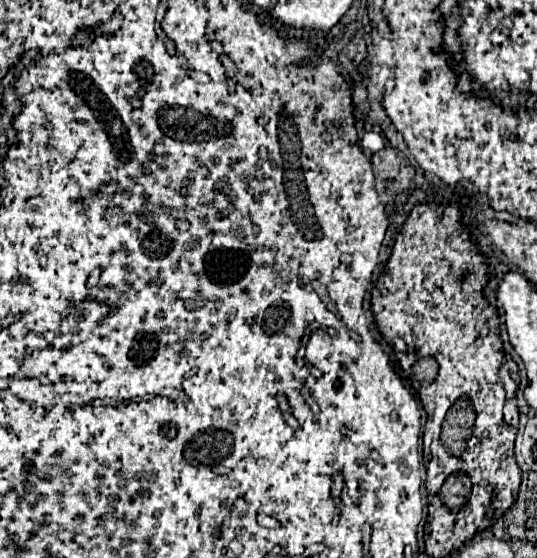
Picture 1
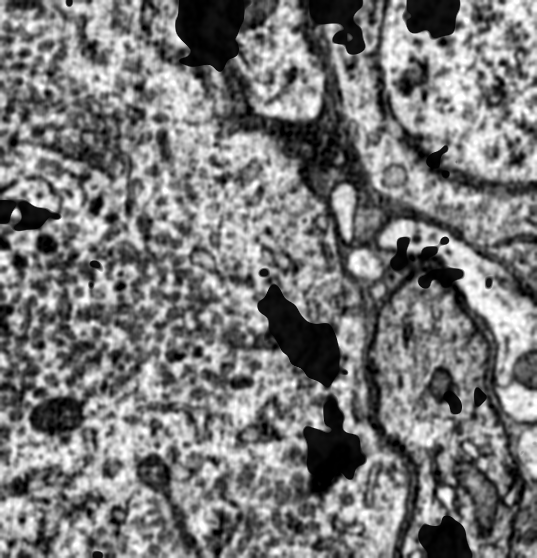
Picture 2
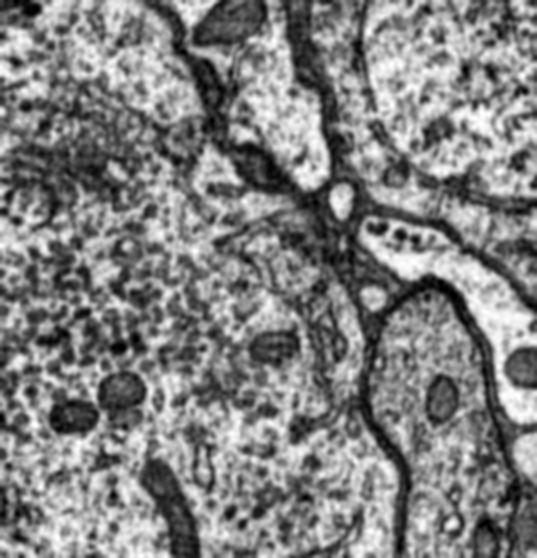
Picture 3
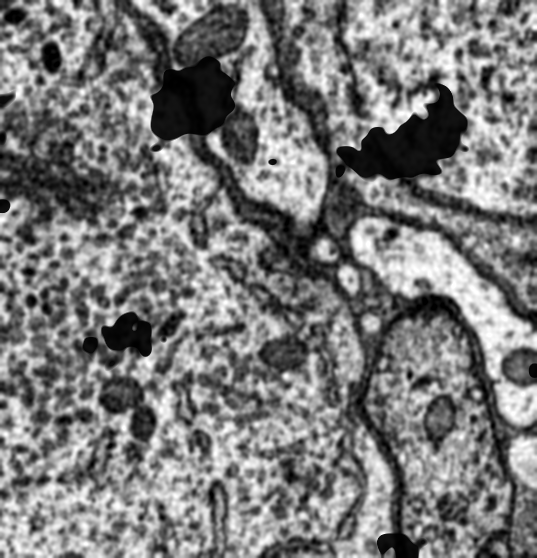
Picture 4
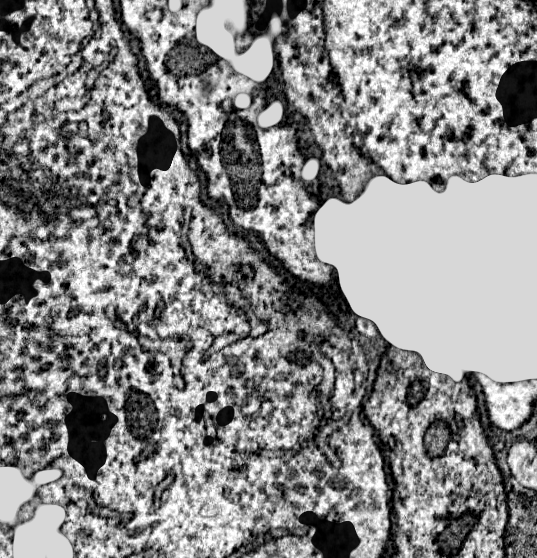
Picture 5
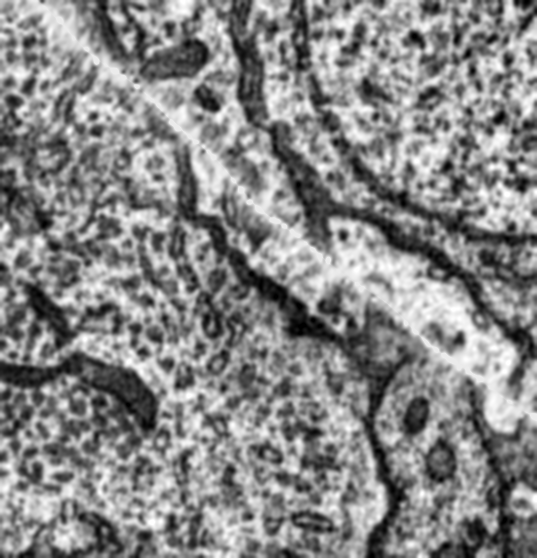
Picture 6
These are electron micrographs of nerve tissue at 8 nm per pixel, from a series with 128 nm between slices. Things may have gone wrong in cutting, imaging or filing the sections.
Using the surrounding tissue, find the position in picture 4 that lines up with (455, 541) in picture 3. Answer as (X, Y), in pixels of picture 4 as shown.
(455, 541)

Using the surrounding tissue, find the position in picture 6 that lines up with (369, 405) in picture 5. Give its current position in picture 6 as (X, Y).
(375, 410)

